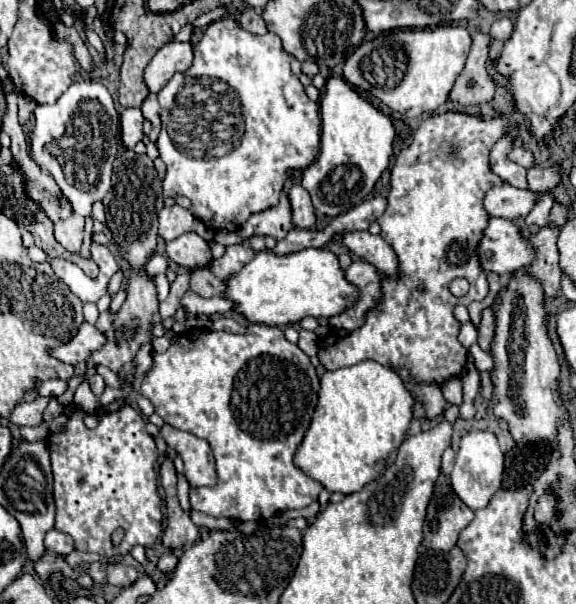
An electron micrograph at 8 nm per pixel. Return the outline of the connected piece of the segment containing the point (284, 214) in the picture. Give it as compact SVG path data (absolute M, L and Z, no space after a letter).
M288 180L284 184L280 202L264 212L258 212L254 216L250 216L250 220L238 230L238 234L242 238L250 238L256 234L262 236L272 236L276 240L282 240L292 228L292 208L290 208L290 200L288 200L288 190L292 188L292 180Z

